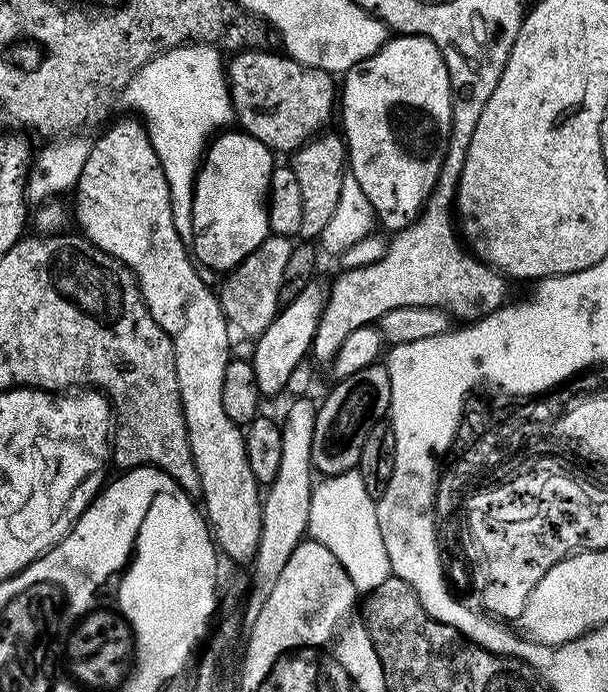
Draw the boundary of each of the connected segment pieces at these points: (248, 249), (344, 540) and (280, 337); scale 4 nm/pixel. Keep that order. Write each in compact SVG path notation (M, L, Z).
M221 131L209 143L196 170L193 186L193 242L190 252L205 269L213 268L219 274L237 268L270 235L266 201L274 153L250 133L232 131Z
M358 470L325 476L313 487L307 535L326 546L326 550L342 562L357 593L373 592L392 575L390 554L386 554L382 530L378 530L376 500L366 490L366 482L362 482L362 474Z
M310 282L289 304L283 305L276 313L274 322L255 341L256 349L250 353L254 366L254 378L258 378L258 390L261 397L276 396L285 391L294 366L309 355L312 341L316 338L316 327L320 321L320 311L324 309L326 299L325 285Z

